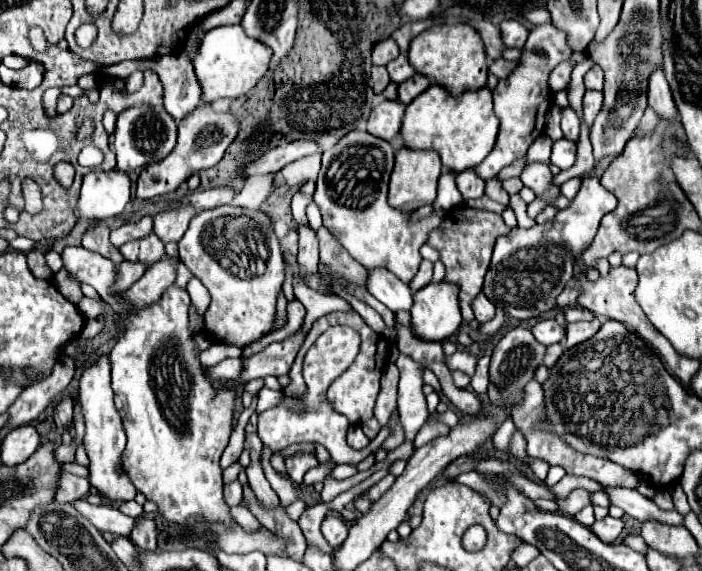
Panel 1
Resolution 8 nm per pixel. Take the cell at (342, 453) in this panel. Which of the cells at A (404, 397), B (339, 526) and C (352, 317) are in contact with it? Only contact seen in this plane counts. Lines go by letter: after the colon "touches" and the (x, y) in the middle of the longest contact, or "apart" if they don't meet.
A: apart
B: apart
C: touches (336, 376)

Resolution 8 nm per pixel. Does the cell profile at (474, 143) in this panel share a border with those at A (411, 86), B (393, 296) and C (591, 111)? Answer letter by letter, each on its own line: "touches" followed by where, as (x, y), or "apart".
A: touches (419, 93)
B: apart
C: apart

